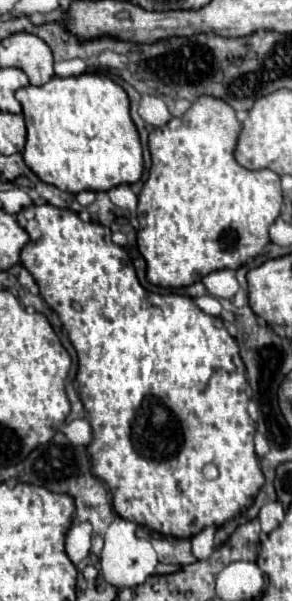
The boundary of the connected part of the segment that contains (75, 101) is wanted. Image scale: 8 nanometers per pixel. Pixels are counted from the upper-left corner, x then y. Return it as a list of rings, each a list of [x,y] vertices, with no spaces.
[[[81,74],[71,78],[53,76],[43,86],[25,86],[17,94],[27,124],[27,144],[23,150],[25,164],[45,182],[63,192],[79,194],[81,190],[107,192],[119,184],[133,184],[143,174],[143,154],[135,124],[129,116],[127,92],[105,74]]]

